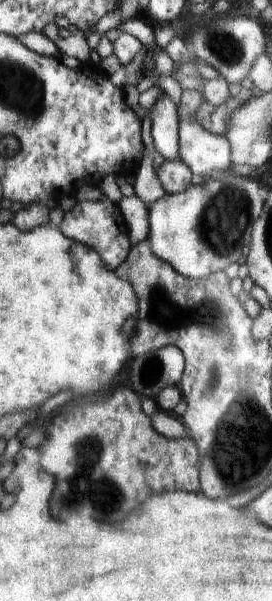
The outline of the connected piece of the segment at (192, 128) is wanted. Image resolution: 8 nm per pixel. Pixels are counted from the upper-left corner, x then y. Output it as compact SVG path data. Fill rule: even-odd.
M183 90L181 98L181 113L179 114L179 155L180 160L192 170L192 174L197 174L202 178L218 176L232 170L233 160L231 160L231 146L229 140L223 136L217 136L207 132L197 120L195 112L201 106L204 98L201 92L195 90Z

